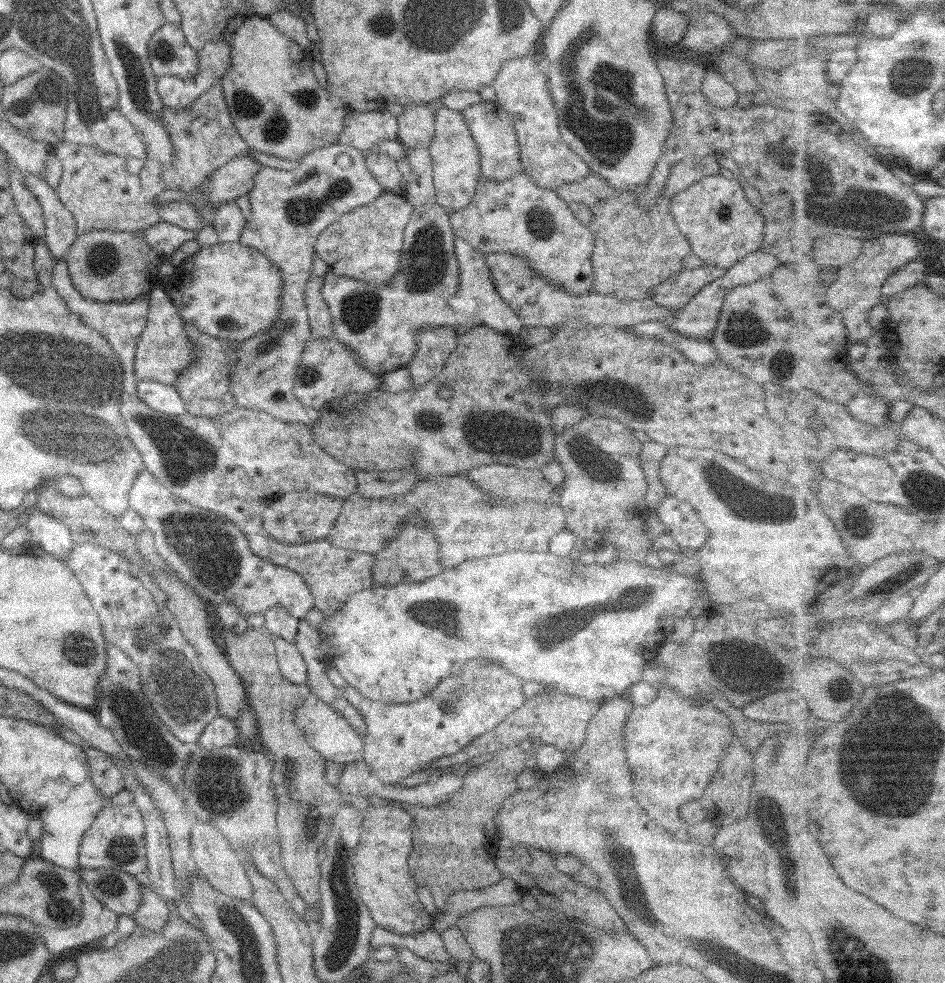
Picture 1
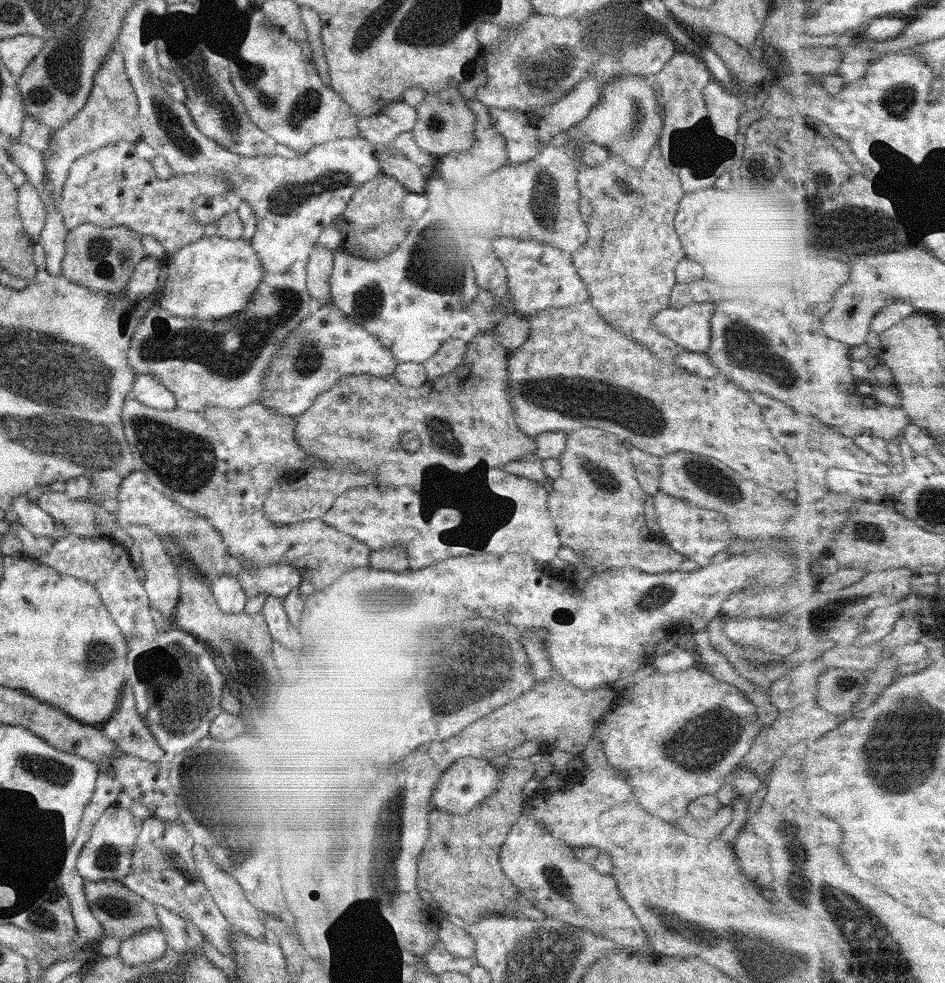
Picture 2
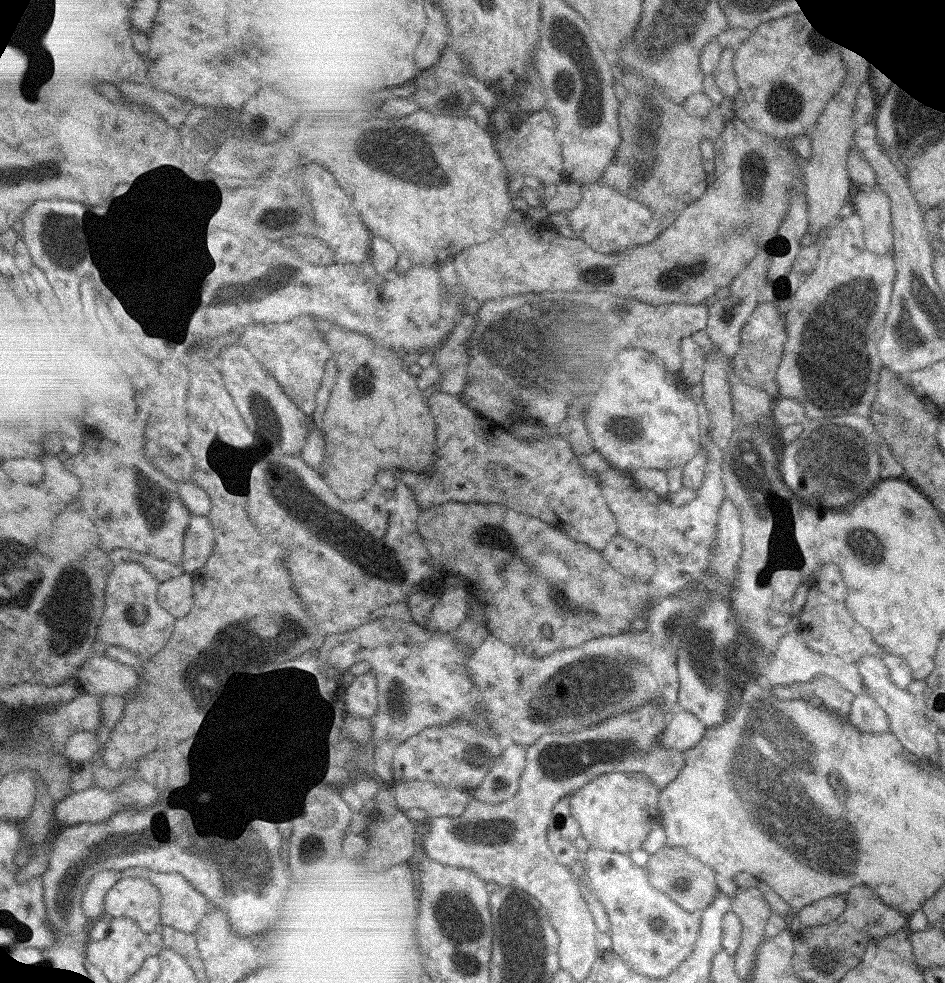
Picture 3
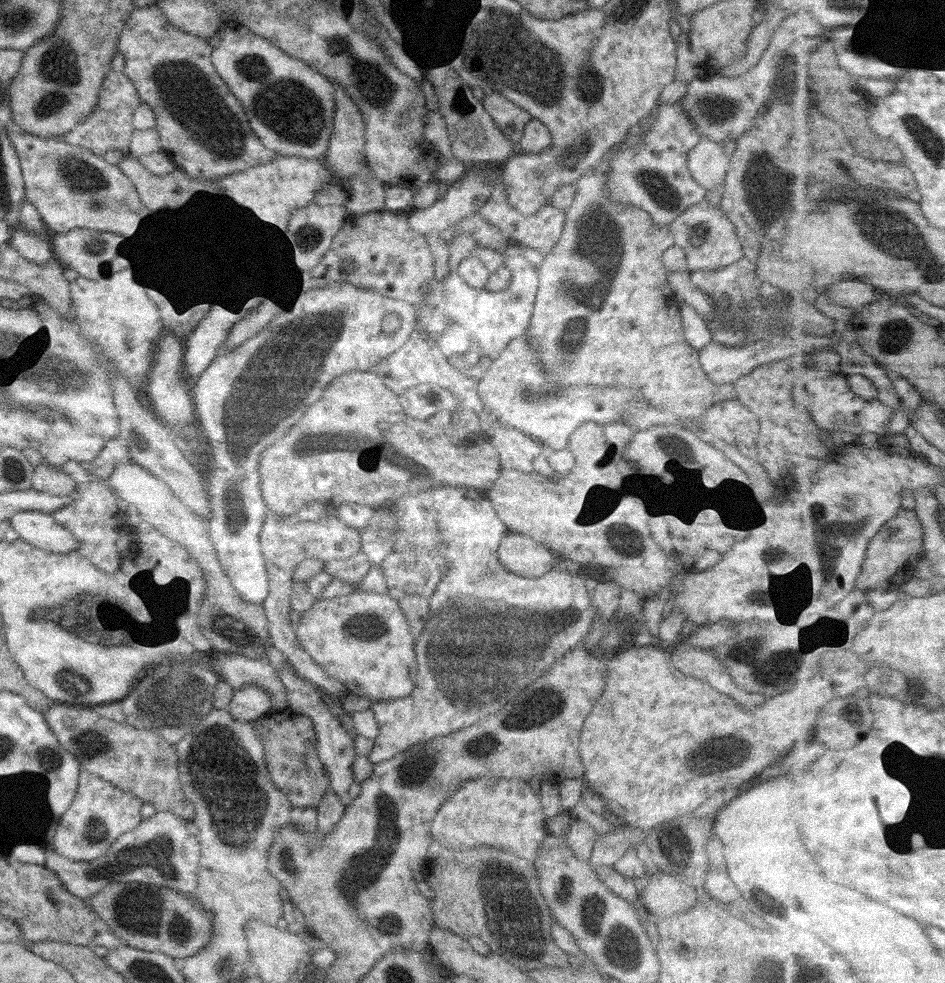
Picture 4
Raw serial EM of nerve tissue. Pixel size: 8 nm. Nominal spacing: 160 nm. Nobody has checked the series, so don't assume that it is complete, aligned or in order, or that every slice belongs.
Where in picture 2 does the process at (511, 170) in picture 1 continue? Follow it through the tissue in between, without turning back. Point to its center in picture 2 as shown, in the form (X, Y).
(522, 134)

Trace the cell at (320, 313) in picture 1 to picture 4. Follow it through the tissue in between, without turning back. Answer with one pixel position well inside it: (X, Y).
(311, 229)

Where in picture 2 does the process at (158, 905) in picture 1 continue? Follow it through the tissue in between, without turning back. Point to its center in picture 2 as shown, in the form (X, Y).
(151, 946)

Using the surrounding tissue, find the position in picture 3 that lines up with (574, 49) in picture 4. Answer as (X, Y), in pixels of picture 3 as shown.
(178, 837)

